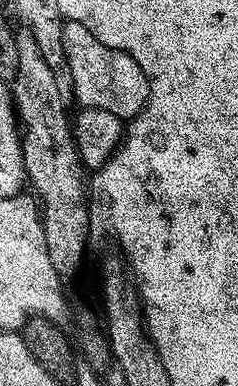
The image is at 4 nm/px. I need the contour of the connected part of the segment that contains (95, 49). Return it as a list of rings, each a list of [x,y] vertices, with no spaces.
[[[67,20],[64,23],[65,67],[70,73],[73,99],[79,100],[82,108],[99,108],[123,118],[133,118],[150,97],[150,83],[140,66],[128,54],[104,46],[100,38],[80,26],[80,22]]]

